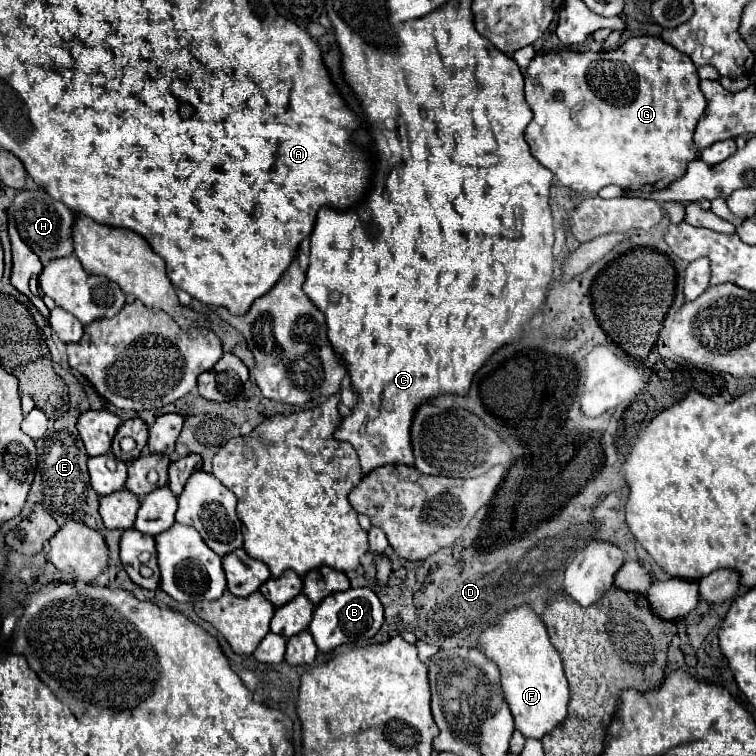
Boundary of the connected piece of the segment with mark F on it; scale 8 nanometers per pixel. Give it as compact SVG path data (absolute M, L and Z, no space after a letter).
M519 605L499 613L495 623L479 635L479 649L499 667L501 691L511 707L515 727L525 737L541 739L551 731L551 727L557 727L561 721L565 721L569 689L563 675L561 657L549 641L541 617L529 605Z

